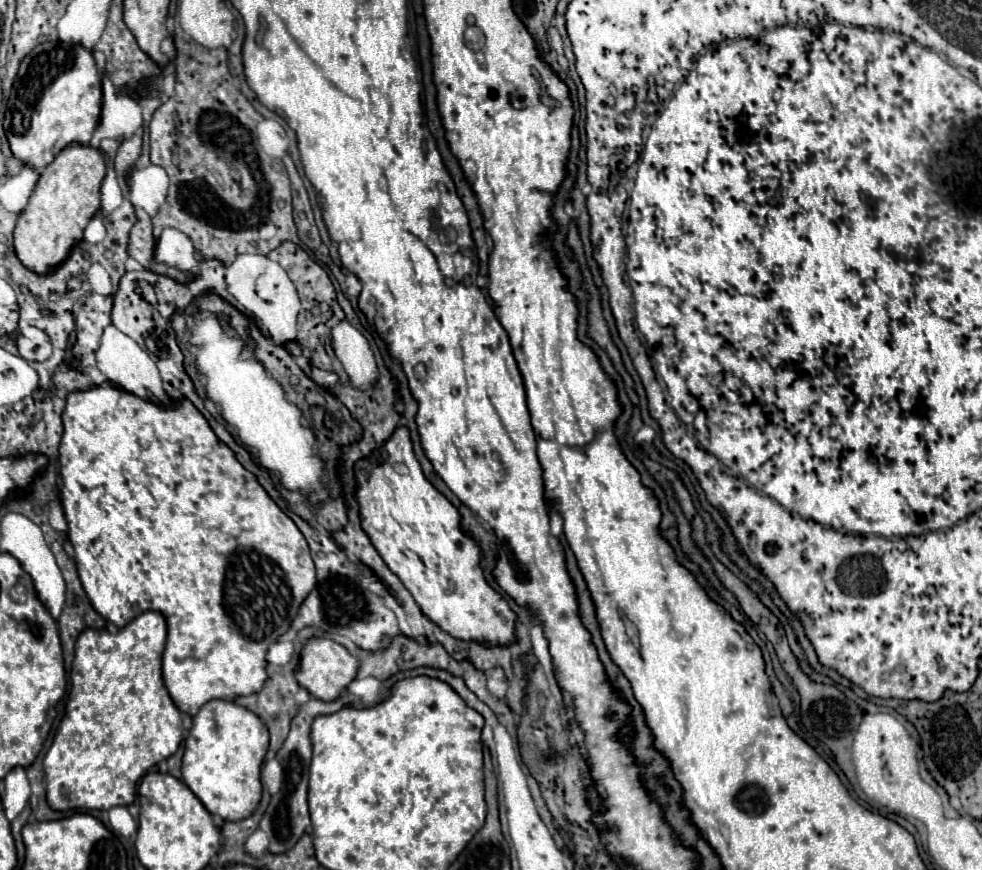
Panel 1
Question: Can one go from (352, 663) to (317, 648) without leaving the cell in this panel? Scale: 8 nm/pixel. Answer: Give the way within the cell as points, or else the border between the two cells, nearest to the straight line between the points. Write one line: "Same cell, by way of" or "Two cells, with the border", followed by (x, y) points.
Same cell, by way of (346, 668)

